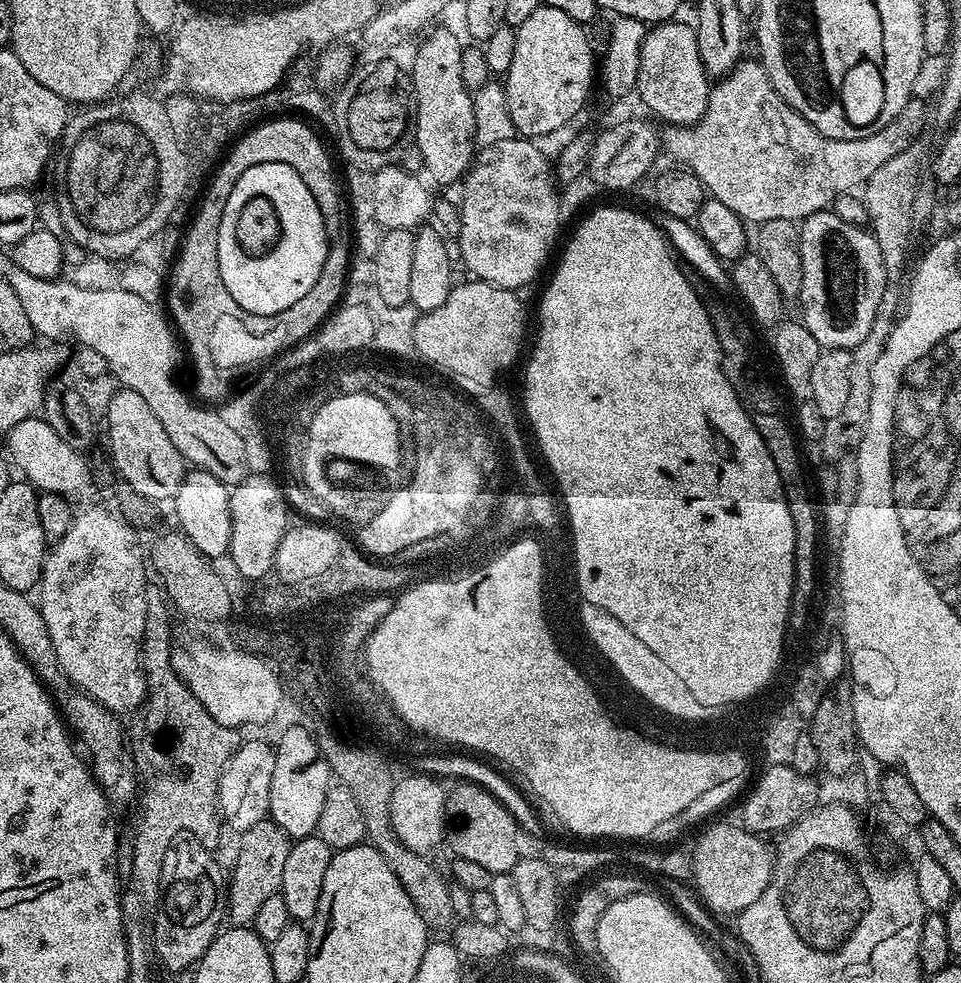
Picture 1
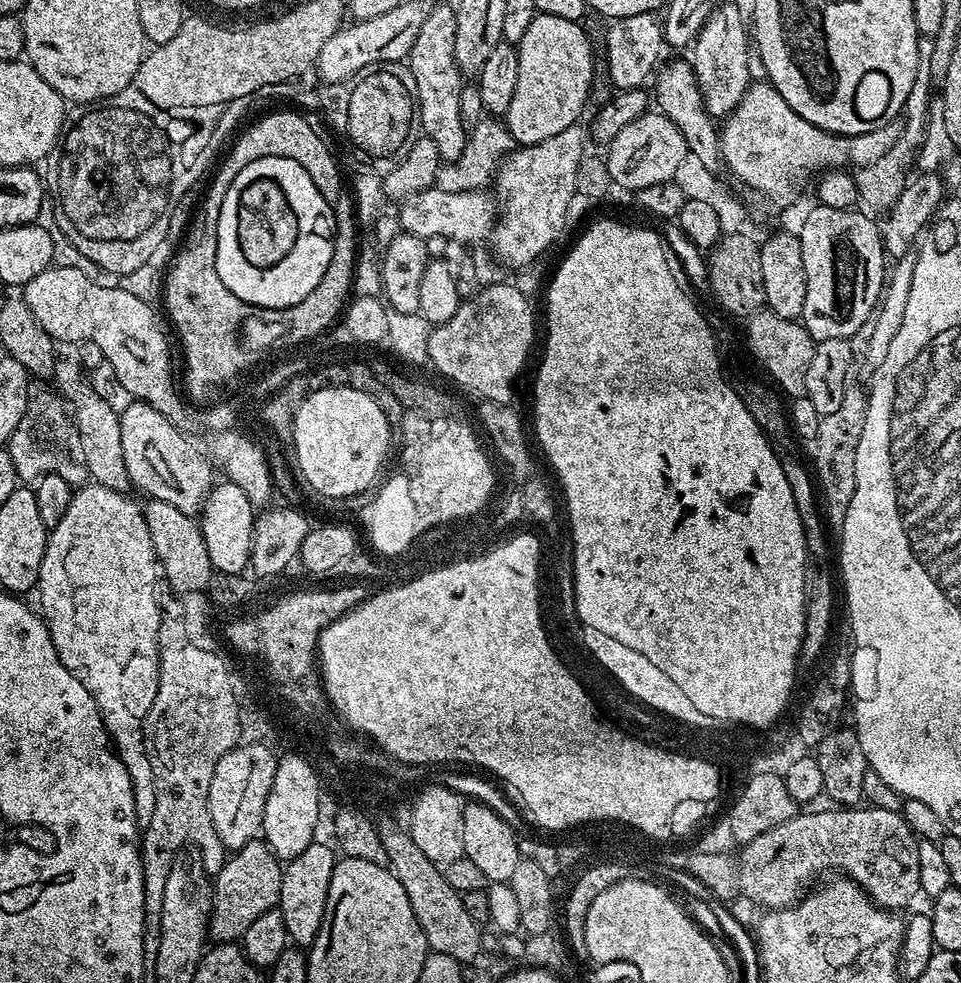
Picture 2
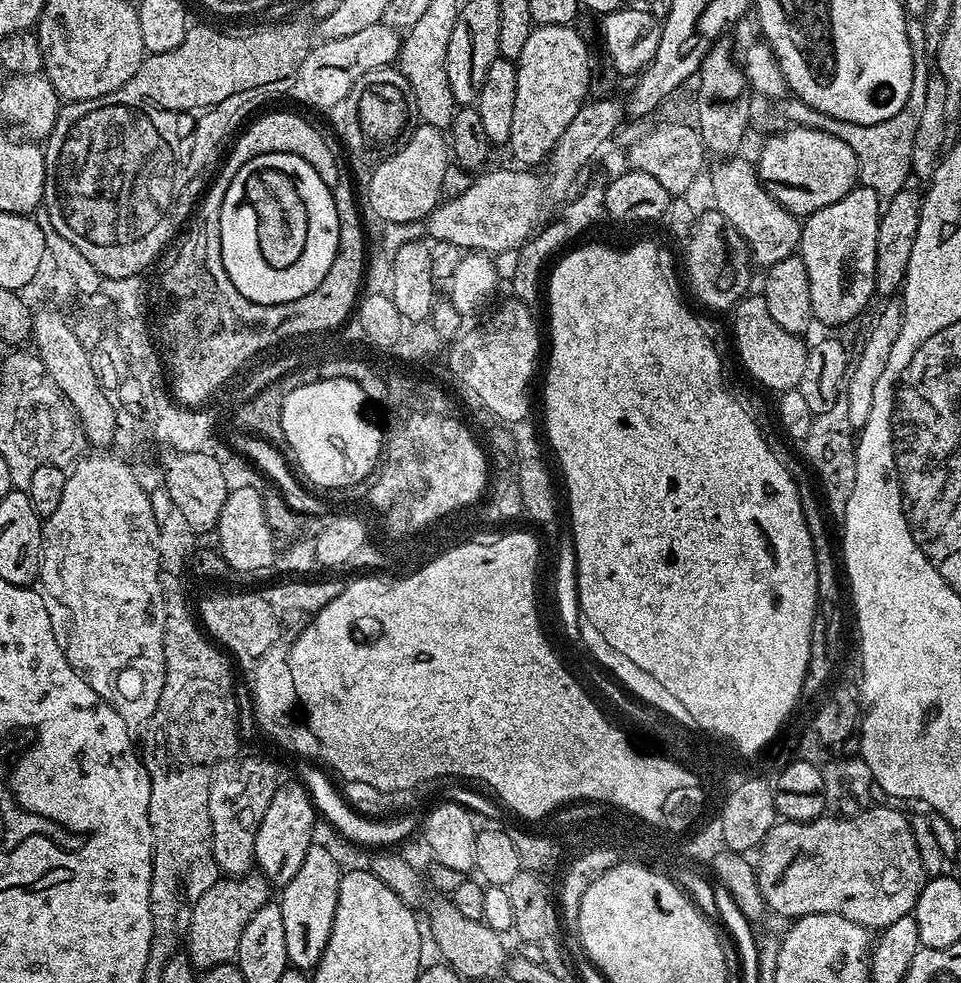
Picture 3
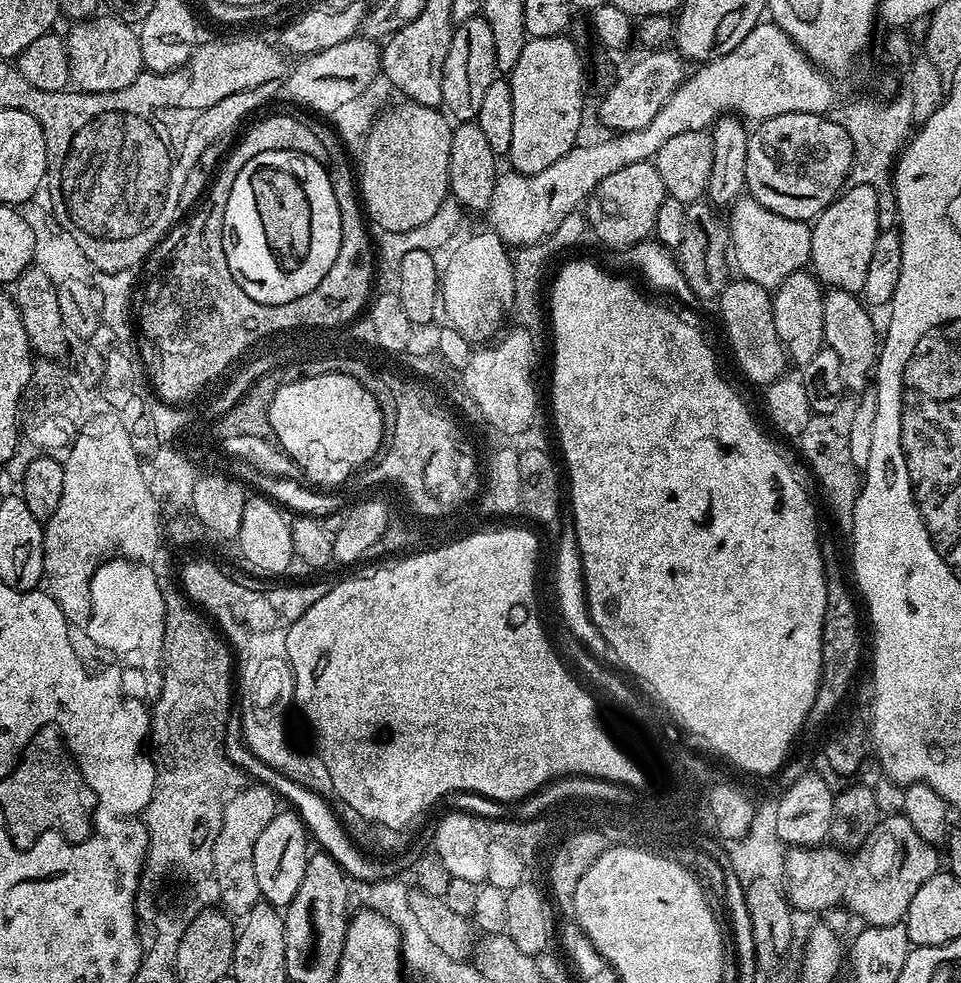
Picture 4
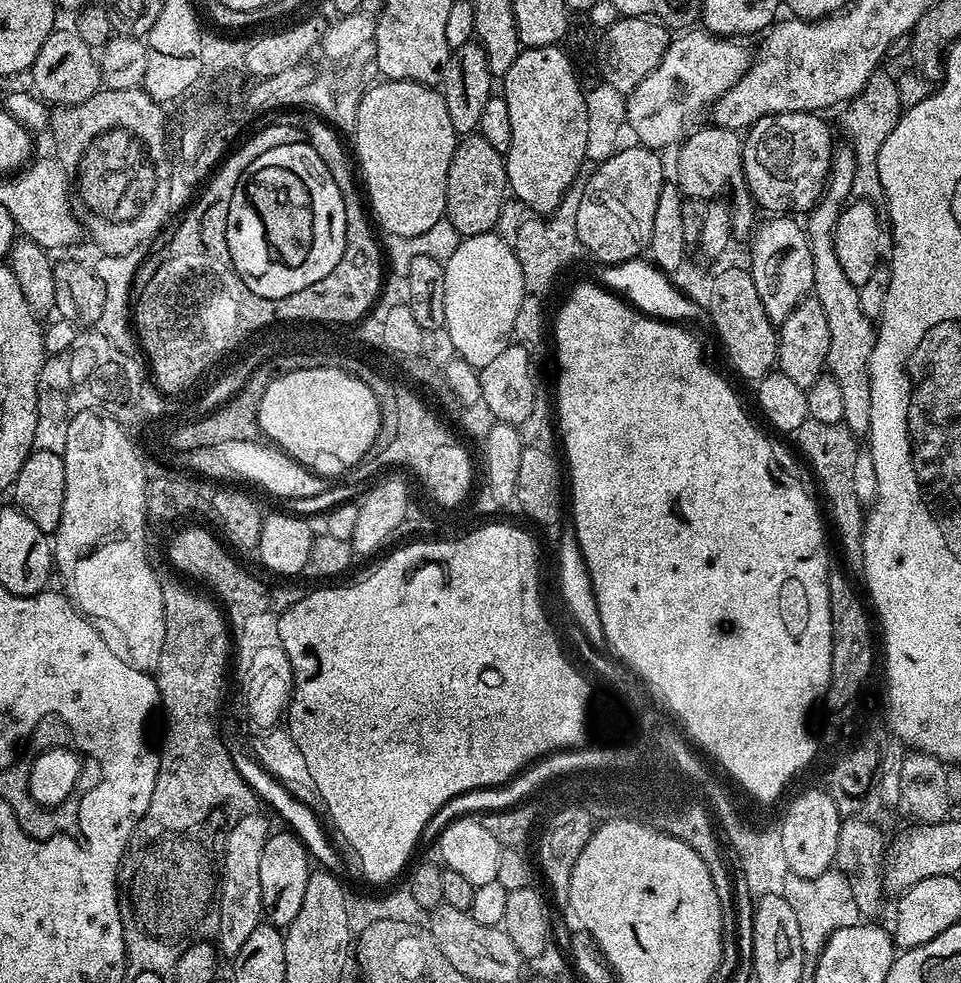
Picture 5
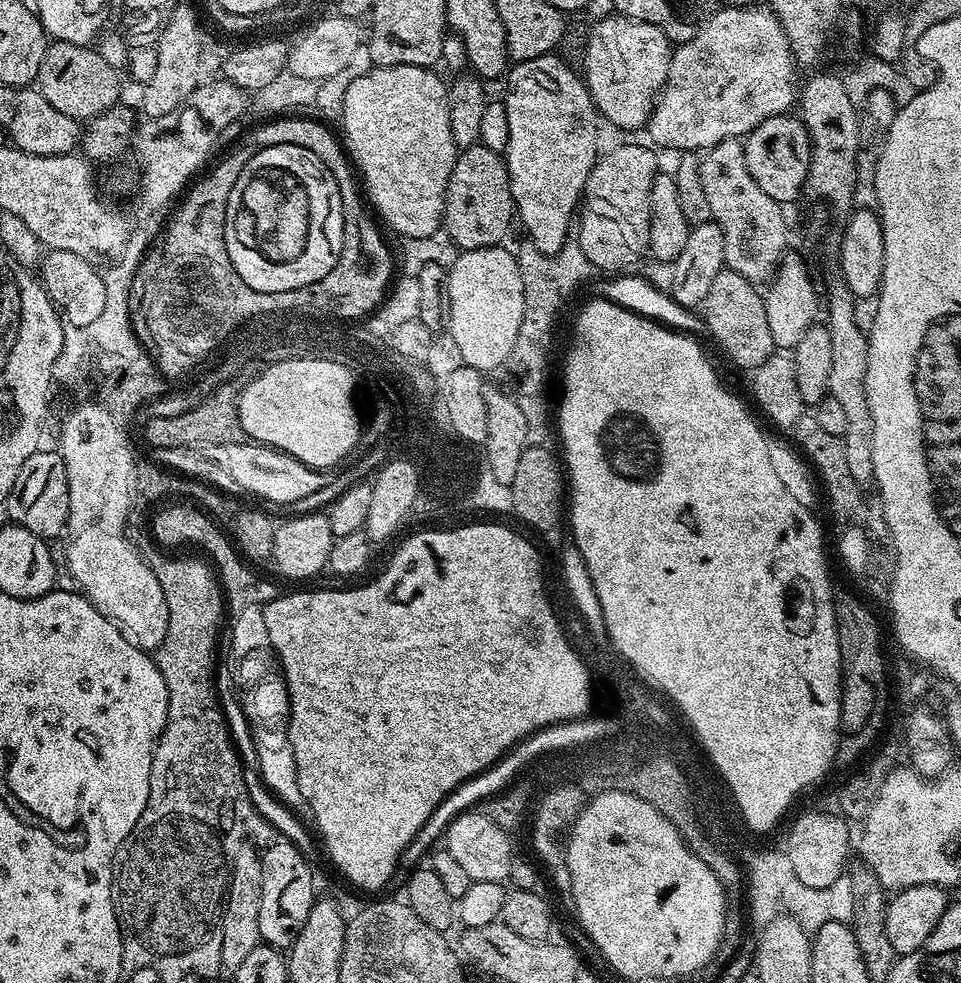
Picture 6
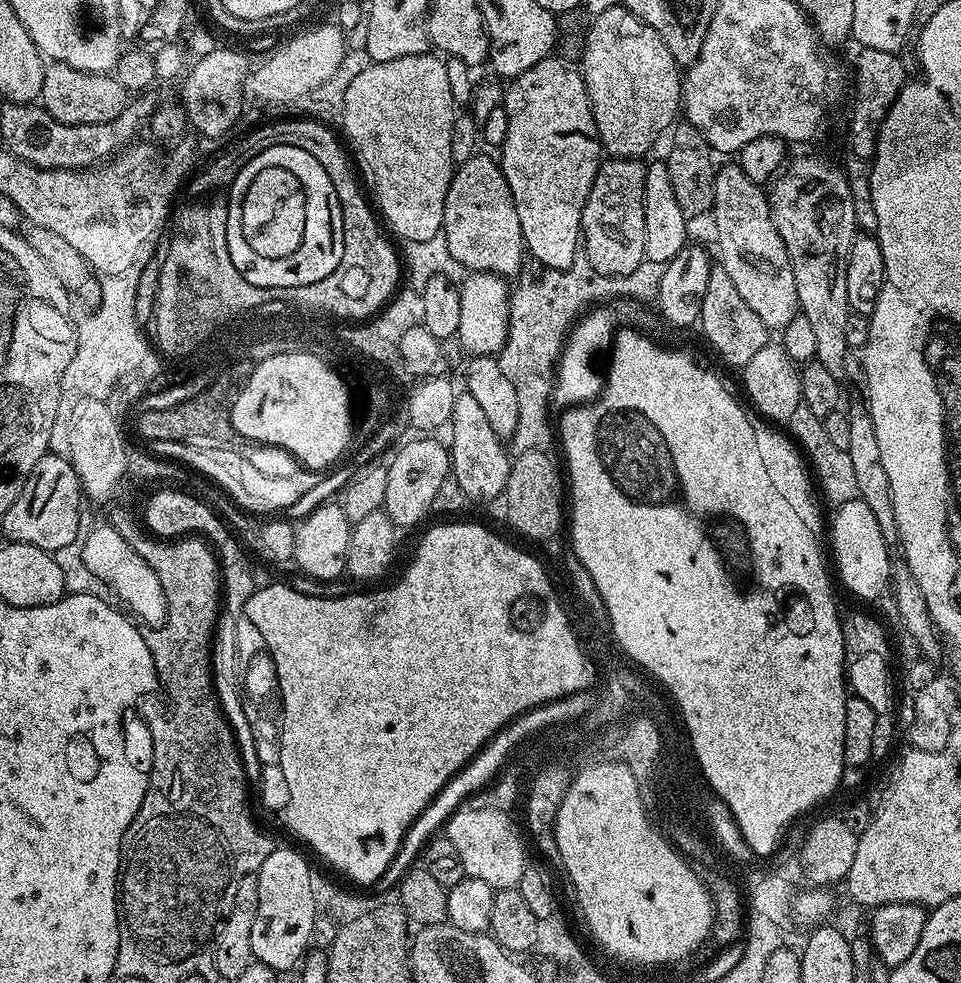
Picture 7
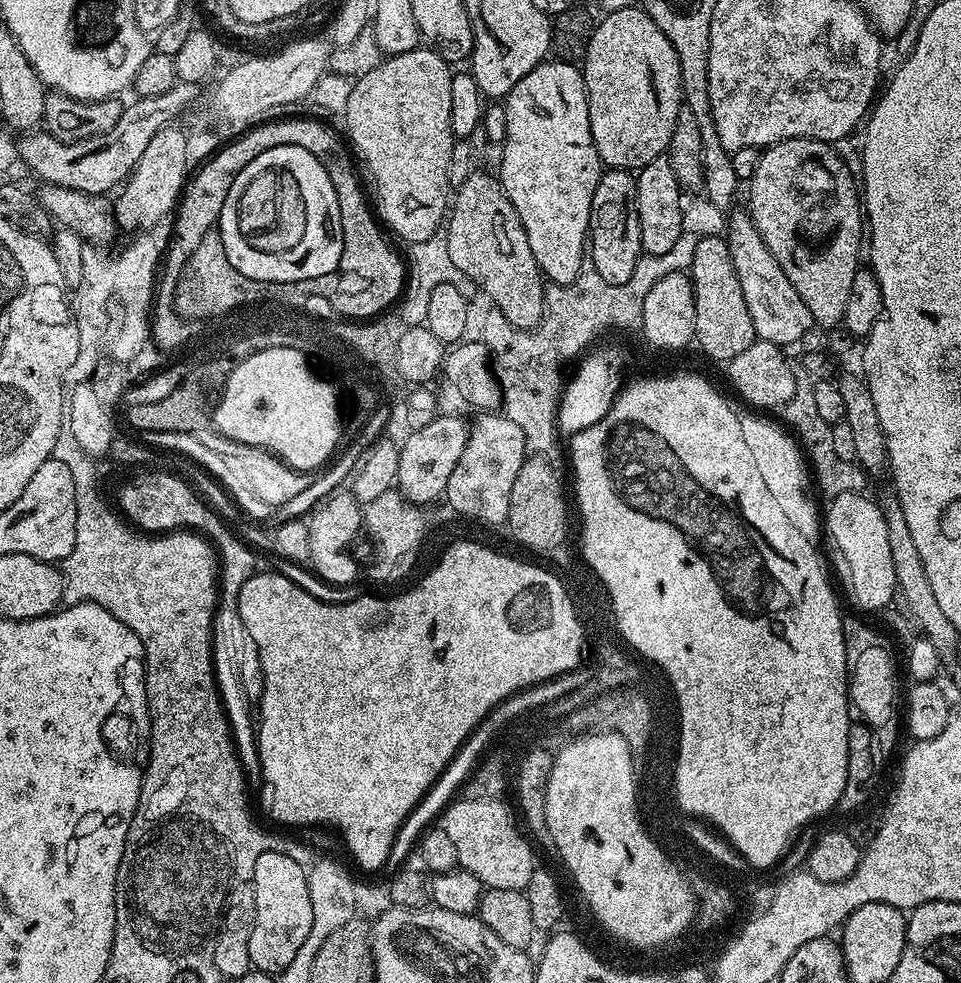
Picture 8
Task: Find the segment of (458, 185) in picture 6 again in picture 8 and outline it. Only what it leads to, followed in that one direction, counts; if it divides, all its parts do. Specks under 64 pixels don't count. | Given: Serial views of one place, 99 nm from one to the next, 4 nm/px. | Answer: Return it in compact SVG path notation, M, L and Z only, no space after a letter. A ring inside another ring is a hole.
M474 170L455 191L445 236L450 262L498 306L503 319L526 330L539 324L544 314L543 273L530 249L525 227L493 173Z

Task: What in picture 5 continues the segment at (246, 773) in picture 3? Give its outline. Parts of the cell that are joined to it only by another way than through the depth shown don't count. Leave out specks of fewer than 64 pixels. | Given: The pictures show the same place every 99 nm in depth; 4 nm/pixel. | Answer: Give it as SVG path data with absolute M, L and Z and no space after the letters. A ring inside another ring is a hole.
M249 814L237 822L228 831L222 845L222 871L219 873L220 882L220 926L215 937L214 944L221 957L234 958L238 950L242 950L243 944L250 938L260 923L264 920L264 903L262 902L262 882L258 879L258 865L262 862L262 850L264 841L270 835L268 820L261 814Z

